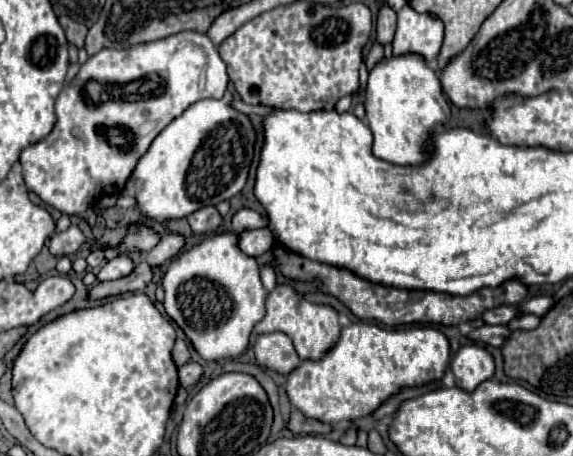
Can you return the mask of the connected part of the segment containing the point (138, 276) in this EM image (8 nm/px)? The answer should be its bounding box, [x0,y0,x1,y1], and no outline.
[89,261,155,299]

